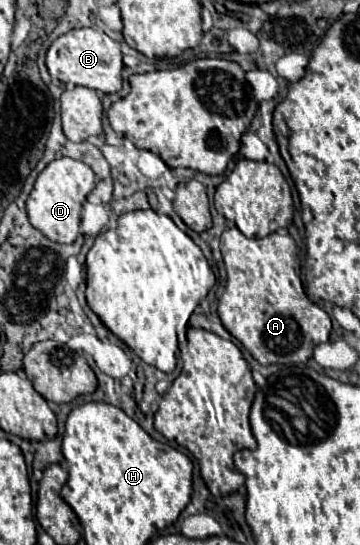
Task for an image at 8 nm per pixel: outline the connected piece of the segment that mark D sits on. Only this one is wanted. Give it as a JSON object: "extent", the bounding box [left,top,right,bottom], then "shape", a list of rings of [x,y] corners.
{"extent":[27,157,95,243],"shape":[[[71,157],[51,161],[39,173],[35,187],[27,199],[27,215],[31,225],[41,233],[45,233],[45,237],[49,237],[51,241],[73,243],[79,235],[83,203],[93,189],[95,189],[95,173],[93,169],[89,169],[89,165]]]}

